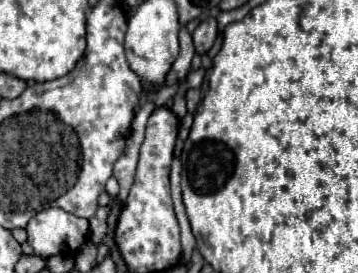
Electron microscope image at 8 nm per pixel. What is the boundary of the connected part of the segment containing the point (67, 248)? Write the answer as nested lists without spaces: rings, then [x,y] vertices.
[[[49,207],[39,211],[25,227],[27,243],[33,247],[35,255],[77,255],[77,249],[87,241],[89,221],[75,217],[63,209]]]

